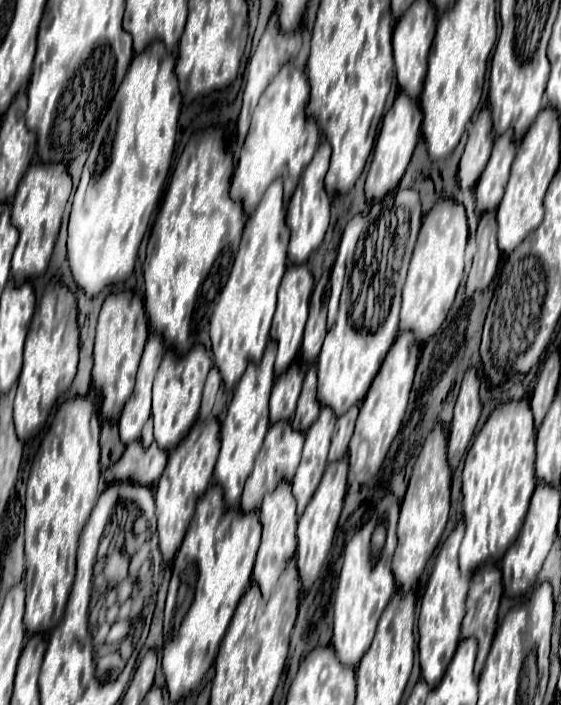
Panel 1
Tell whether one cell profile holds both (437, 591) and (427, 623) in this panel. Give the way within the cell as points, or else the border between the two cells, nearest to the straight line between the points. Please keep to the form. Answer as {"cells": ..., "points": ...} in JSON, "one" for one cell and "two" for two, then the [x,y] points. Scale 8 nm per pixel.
{"cells":"one","points":[[434,609]]}

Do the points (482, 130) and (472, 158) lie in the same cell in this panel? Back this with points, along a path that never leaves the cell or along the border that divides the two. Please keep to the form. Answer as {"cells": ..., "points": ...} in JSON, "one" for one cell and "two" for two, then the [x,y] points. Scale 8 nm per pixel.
{"cells":"one","points":[[477,144]]}

